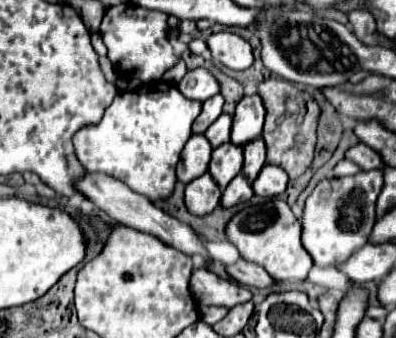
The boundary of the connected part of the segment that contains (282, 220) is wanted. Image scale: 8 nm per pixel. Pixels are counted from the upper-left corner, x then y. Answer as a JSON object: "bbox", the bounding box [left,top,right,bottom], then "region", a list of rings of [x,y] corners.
{"bbox":[226,197,312,281],"region":[[[280,197],[248,205],[226,223],[226,237],[238,247],[240,255],[248,261],[260,263],[276,281],[304,281],[312,267],[312,257],[300,243],[300,233],[300,221]]]}

